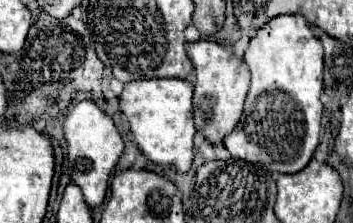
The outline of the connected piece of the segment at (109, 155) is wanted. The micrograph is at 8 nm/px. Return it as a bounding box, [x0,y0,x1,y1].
[64,100,124,206]

